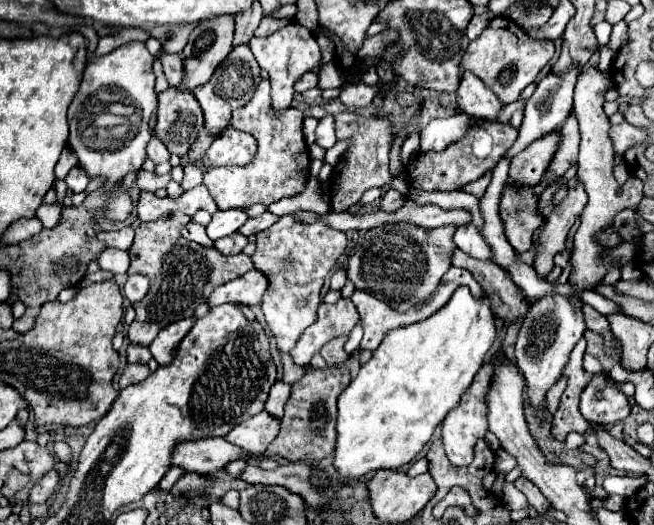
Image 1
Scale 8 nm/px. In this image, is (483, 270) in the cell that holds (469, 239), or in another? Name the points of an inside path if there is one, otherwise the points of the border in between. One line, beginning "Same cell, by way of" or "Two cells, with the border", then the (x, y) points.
Two cells, with the border (456, 248), (459, 248), (461, 251), (464, 251), (465, 253), (467, 253), (467, 255), (471, 255), (471, 257), (475, 259), (485, 260), (491, 258)

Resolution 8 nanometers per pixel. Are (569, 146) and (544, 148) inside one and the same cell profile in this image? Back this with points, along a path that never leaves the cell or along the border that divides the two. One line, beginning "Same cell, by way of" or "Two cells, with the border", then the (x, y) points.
Two cells, with the border (534, 186), (539, 184), (540, 180), (544, 177), (548, 164), (551, 164), (552, 156), (555, 156), (556, 148), (559, 148), (559, 130)

